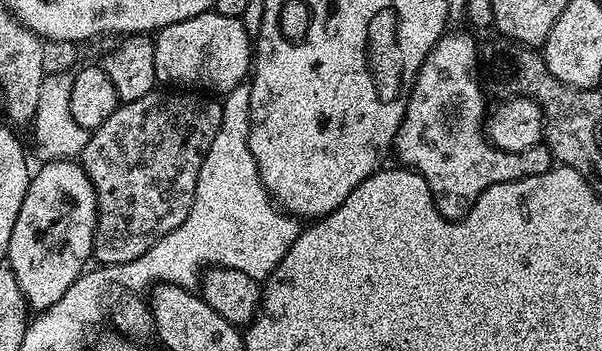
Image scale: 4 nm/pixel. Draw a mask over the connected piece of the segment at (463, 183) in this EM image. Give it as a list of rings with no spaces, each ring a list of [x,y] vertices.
[[[452,31],[442,35],[427,53],[415,77],[413,88],[409,90],[409,100],[405,102],[403,121],[393,139],[392,150],[395,155],[397,151],[396,162],[402,168],[416,171],[423,177],[423,181],[427,181],[438,213],[444,219],[456,221],[468,215],[475,201],[491,185],[547,173],[555,166],[555,160],[549,148],[544,145],[526,151],[504,151],[489,142],[485,95],[481,92],[480,81],[477,80],[477,43],[461,31]]]

